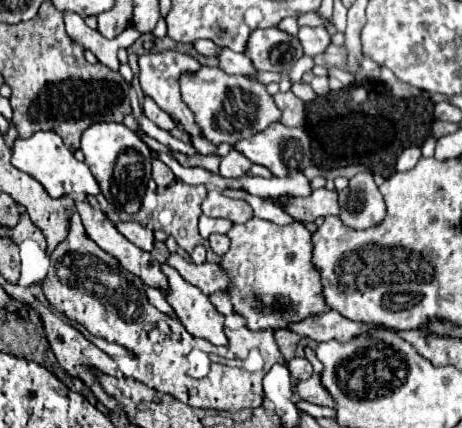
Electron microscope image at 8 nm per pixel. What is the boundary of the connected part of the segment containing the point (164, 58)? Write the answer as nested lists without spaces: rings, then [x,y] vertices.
[[[163,50],[163,52],[147,52],[139,56],[139,80],[141,80],[141,88],[143,92],[155,100],[155,104],[165,110],[173,120],[177,120],[183,130],[189,136],[203,136],[203,130],[199,128],[199,124],[195,122],[193,112],[187,108],[187,104],[181,100],[181,92],[179,92],[179,76],[183,72],[199,72],[203,68],[203,64],[191,56],[191,54],[183,54],[183,52],[175,52],[175,50]]]

